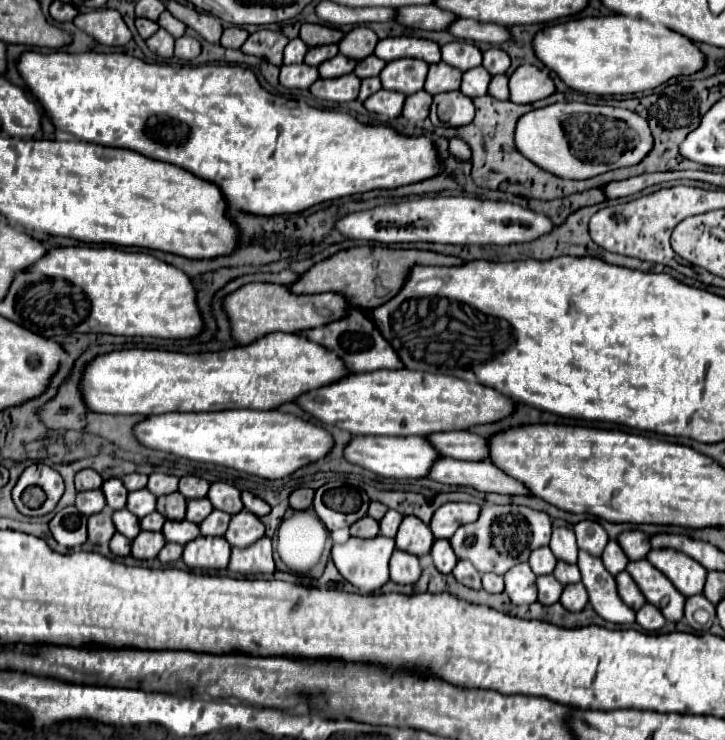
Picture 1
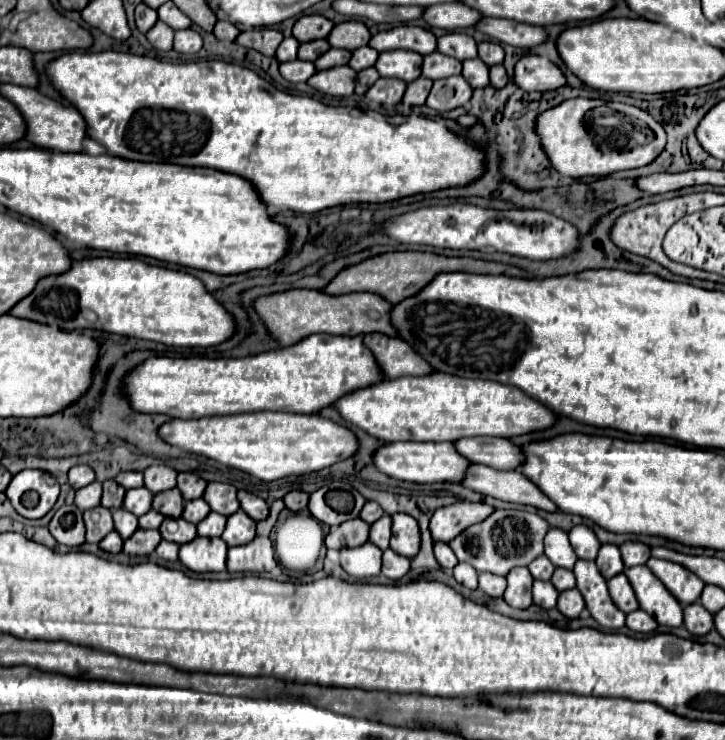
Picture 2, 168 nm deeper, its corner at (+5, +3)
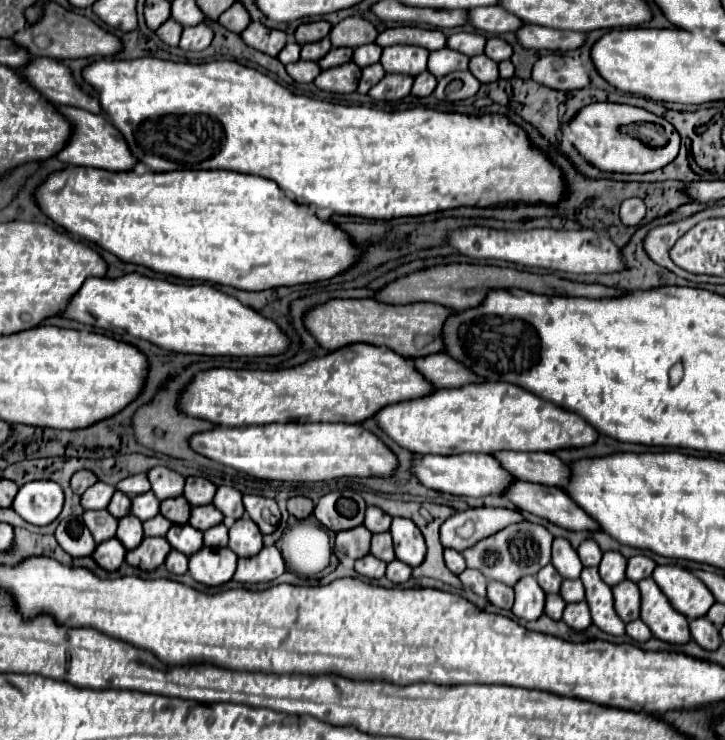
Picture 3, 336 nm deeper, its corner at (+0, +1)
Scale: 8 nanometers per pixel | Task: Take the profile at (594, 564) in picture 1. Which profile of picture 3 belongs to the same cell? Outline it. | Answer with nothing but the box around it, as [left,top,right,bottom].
[580,567,624,635]

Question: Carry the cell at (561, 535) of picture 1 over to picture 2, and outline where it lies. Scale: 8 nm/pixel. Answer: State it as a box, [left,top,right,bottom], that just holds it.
[545,529,577,569]

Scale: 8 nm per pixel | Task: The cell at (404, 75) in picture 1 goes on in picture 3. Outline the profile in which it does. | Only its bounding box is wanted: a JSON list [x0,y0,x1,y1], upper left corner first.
[380,45,428,77]

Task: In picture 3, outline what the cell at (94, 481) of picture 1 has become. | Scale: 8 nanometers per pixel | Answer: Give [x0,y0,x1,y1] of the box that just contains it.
[72,471,98,495]

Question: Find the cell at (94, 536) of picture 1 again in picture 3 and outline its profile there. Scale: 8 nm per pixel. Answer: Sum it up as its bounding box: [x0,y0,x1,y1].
[84,509,118,543]

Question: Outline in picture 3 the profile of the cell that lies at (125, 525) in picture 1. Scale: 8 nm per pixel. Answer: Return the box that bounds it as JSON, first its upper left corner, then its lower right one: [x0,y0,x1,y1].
[116,515,144,549]

